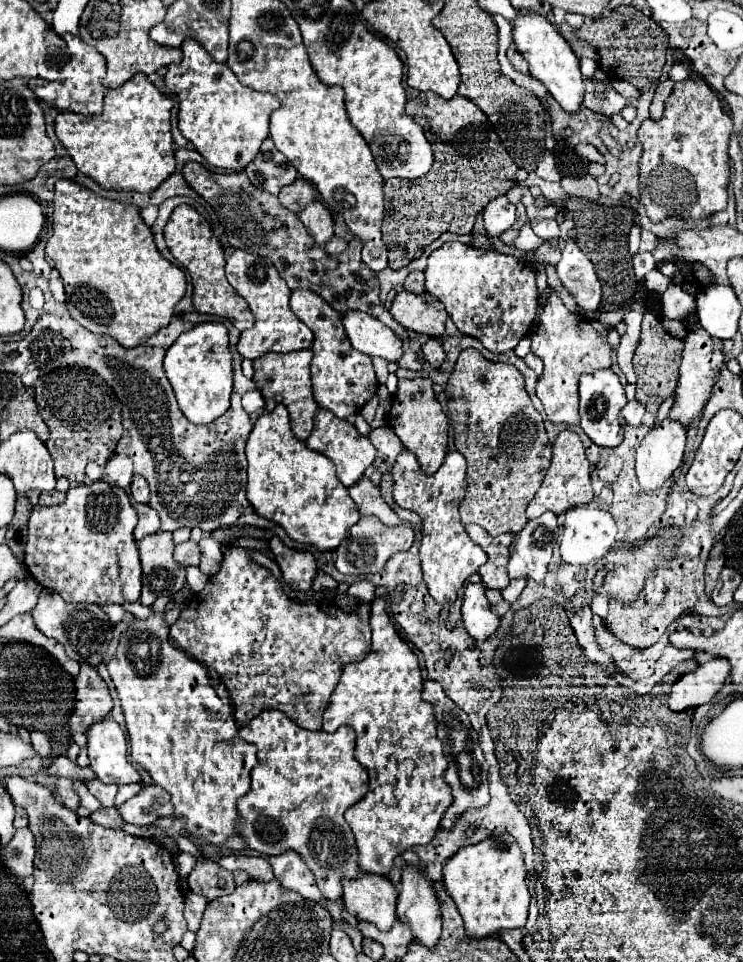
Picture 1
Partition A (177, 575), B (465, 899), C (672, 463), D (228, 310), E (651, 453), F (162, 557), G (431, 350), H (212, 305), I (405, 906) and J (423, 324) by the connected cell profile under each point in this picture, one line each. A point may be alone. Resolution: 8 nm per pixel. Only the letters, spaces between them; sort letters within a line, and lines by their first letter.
A F
B
C E
D H
G
I
J

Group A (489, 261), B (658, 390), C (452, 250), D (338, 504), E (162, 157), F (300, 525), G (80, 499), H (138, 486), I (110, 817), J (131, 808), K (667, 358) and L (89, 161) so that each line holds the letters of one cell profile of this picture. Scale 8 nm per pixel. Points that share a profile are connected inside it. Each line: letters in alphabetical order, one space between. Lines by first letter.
A C
B K
D F
E L
G
H
I
J

